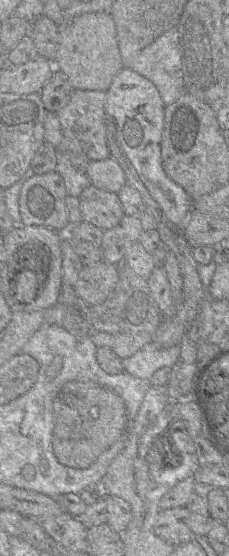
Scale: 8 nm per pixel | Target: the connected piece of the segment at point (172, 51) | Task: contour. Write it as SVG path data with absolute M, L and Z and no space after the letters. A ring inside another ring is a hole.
M177 28L145 47L129 68L156 86L166 107L177 101L185 92Z

